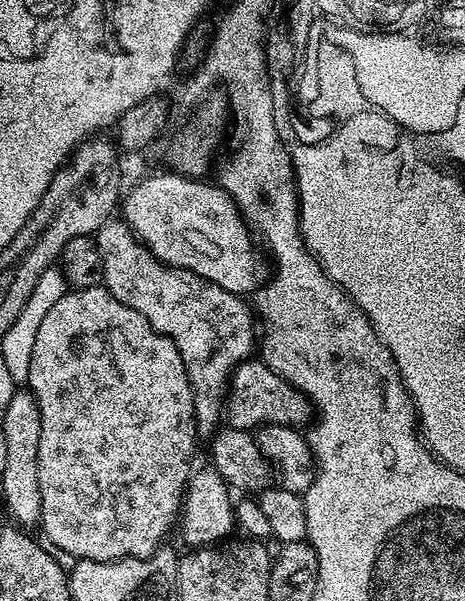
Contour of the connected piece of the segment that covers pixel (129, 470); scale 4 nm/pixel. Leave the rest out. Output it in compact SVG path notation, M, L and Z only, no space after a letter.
M104 286L70 290L67 291L64 298L60 298L60 302L56 302L56 306L52 306L52 310L48 310L48 314L44 314L44 322L40 322L40 330L36 330L36 346L32 346L32 366L30 367L28 390L36 398L38 409L40 410L40 458L38 459L40 462L40 510L42 511L40 529L42 528L43 534L46 535L47 541L45 540L45 543L59 553L67 552L68 555L74 556L73 559L75 561L95 560L96 562L107 564L110 560L144 560L153 557L157 553L154 551L157 550L158 543L165 538L166 531L173 524L175 527L176 517L179 515L184 503L186 486L192 475L190 463L194 460L194 443L199 443L200 440L198 423L194 417L194 395L190 389L186 367L180 358L180 350L176 350L176 342L172 342L172 338L168 338L164 334L157 332L148 322L148 318L144 318L144 314L140 314L140 310L136 310L132 306L124 306L124 302L117 300Z

